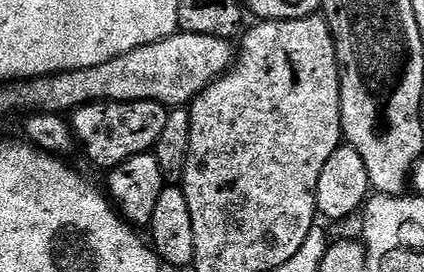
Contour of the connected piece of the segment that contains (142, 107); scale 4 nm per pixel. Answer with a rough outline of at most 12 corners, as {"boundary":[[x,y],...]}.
{"boundary":[[153,100],[87,104],[76,143],[103,170],[151,153],[169,109]]}

